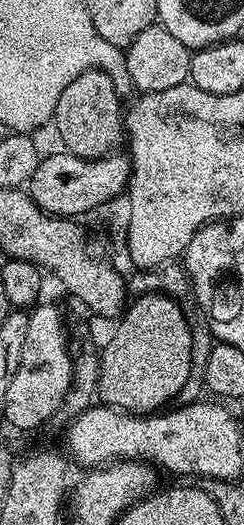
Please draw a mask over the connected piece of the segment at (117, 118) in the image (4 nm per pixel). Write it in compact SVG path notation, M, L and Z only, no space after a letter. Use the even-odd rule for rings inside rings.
M85 71L70 82L60 93L52 127L58 130L62 138L61 146L71 155L85 159L98 159L101 155L111 154L118 142L124 139L124 103L118 100L118 91L114 88L115 76L103 71Z

